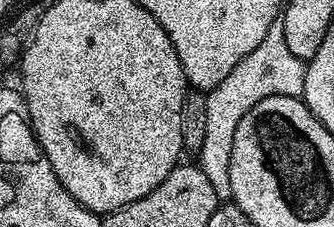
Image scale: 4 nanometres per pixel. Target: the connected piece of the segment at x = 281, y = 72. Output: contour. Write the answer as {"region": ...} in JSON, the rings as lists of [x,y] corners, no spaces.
{"region":[[[278,20],[271,24],[271,28],[267,28],[267,36],[263,36],[259,48],[243,56],[243,60],[231,68],[231,73],[215,89],[205,94],[206,140],[200,146],[199,155],[205,174],[213,179],[218,199],[231,199],[231,140],[235,140],[235,128],[239,128],[239,120],[243,120],[243,116],[247,116],[247,112],[251,112],[259,100],[267,100],[267,96],[301,98],[304,75],[305,62],[291,56],[291,48],[287,48],[287,40],[283,36],[283,24]]]}

